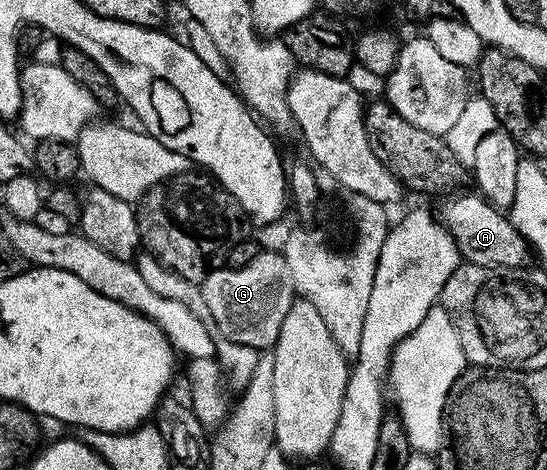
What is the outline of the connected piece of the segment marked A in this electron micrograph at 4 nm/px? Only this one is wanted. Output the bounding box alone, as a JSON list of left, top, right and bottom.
[441,194,529,270]

